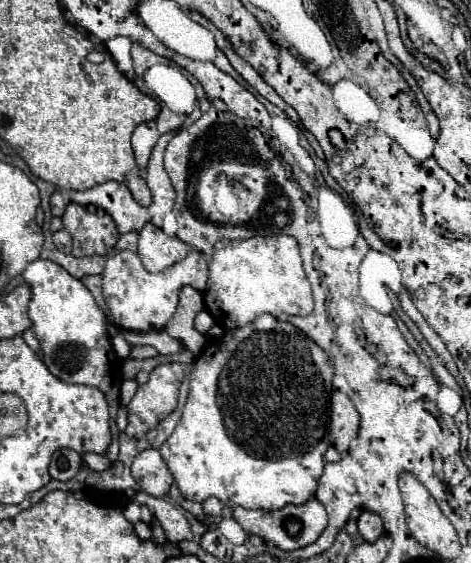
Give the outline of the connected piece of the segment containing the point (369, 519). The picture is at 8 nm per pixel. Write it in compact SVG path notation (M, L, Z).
M362 511L362 515L358 517L358 531L366 541L376 541L378 537L384 535L384 525L380 515L372 513L372 511Z

